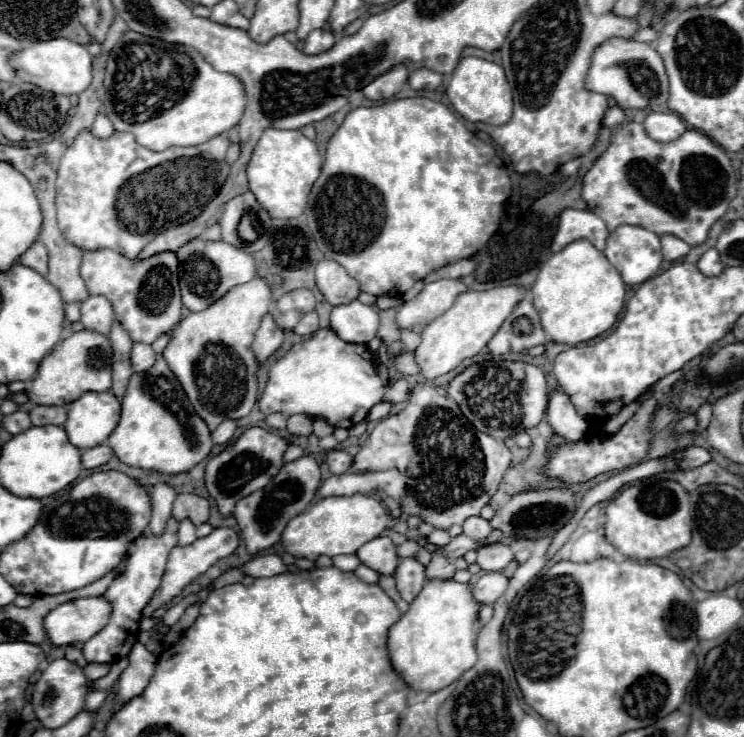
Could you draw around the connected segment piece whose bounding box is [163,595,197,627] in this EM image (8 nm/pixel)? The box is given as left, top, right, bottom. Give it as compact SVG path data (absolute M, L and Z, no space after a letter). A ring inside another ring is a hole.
M191 595L191 597L185 597L181 603L177 603L177 605L173 605L169 611L167 611L167 615L163 617L163 623L167 625L167 627L173 627L179 619L181 619L181 615L183 615L183 611L189 607L189 605L193 605L197 601L197 597L195 595Z

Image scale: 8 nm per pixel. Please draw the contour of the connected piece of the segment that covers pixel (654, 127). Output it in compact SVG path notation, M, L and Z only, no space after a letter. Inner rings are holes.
M653 111L653 113L649 113L643 127L645 127L649 137L653 137L655 141L661 141L661 143L675 141L677 137L681 137L681 133L687 131L685 121L673 111Z

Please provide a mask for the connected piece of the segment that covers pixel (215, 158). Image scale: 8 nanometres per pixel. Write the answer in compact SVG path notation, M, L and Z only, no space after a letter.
M83 131L75 139L75 143L65 151L65 155L63 155L61 163L59 163L59 171L57 171L57 217L59 217L59 227L61 227L63 235L65 235L65 239L69 243L81 247L81 249L103 249L103 247L107 247L107 249L113 249L113 251L129 257L129 259L135 259L141 253L141 249L149 241L153 241L153 237L157 233L161 233L161 231L165 231L165 229L169 229L173 225L183 225L185 221L191 221L193 217L199 217L201 211L205 209L205 205L209 201L213 201L213 197L219 193L219 189L225 183L227 173L229 173L229 165L225 163L227 147L229 147L229 139L223 137L223 135L217 135L217 137L209 139L203 145L195 145L195 147L169 147L167 151L155 153L155 151L149 151L149 149L137 145L137 141L135 141L135 137L131 133L115 133L109 139L97 139L97 137L93 137L91 131Z

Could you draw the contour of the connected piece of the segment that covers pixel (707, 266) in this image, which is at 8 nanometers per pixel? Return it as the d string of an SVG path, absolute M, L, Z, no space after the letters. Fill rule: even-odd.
M717 249L705 251L705 253L701 255L701 259L697 261L697 267L701 269L701 273L705 273L705 275L709 275L709 277L719 275L719 273L723 271L723 265L721 265L721 261L719 261Z

